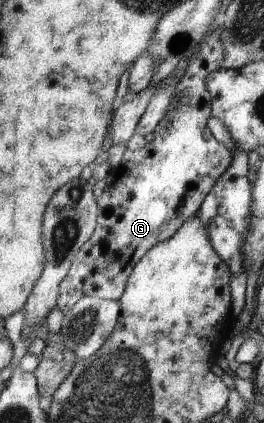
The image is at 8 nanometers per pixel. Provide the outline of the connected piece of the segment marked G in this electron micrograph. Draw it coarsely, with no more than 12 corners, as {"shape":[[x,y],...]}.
{"shape":[[194,50],[141,150],[92,187],[94,234],[56,308],[119,301],[139,260],[197,215],[228,170]]}

